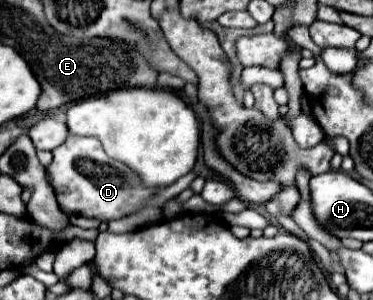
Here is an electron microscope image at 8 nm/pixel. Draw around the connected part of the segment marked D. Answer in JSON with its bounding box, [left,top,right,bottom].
[47,135,157,223]

